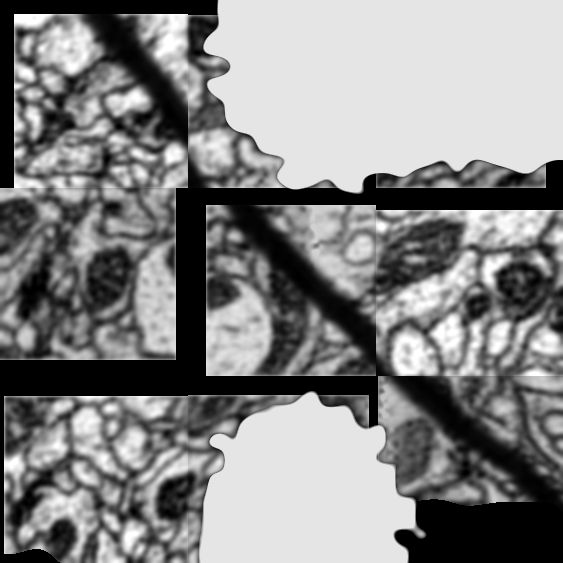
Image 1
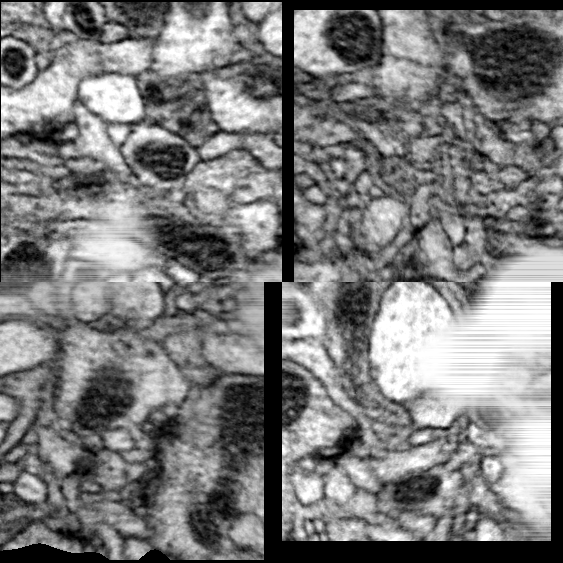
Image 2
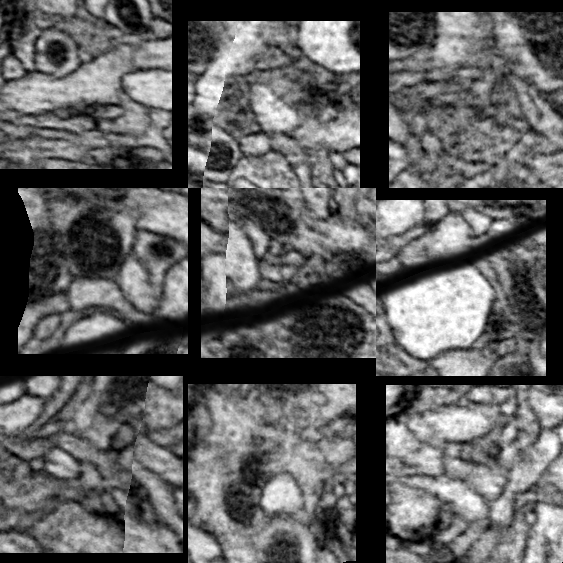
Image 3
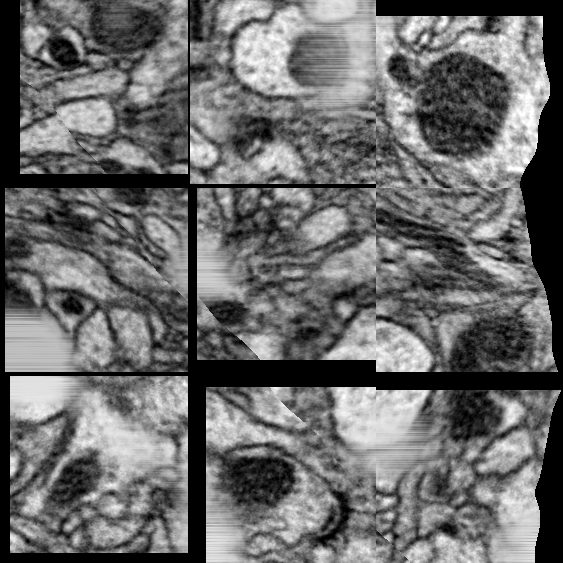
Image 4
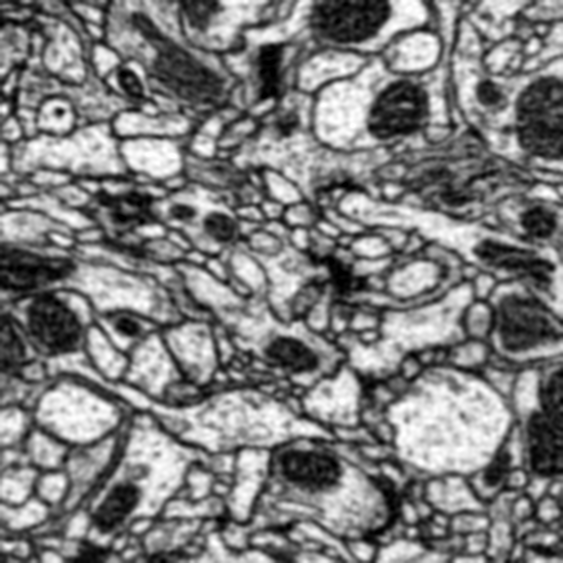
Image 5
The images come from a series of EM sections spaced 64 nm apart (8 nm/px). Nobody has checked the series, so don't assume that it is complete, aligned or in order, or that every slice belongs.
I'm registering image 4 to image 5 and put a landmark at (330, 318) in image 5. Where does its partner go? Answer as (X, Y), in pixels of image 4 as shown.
(253, 272)

